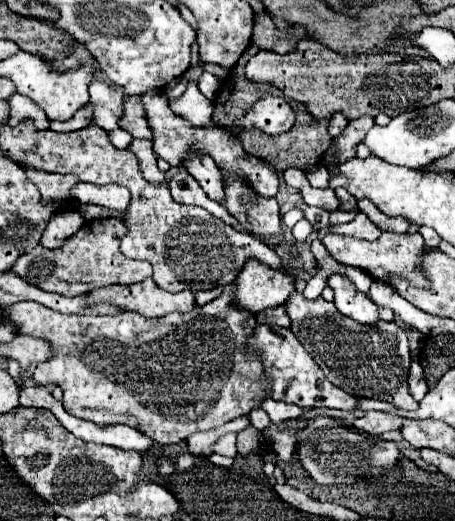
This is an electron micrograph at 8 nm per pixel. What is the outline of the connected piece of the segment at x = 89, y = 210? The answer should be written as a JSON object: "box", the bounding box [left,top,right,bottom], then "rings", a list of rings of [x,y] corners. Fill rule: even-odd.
{"box":[84,206,122,220],"rings":[[[86,206],[84,214],[86,220],[98,220],[98,218],[108,218],[108,216],[122,216],[118,210],[106,210],[102,206]]]}

